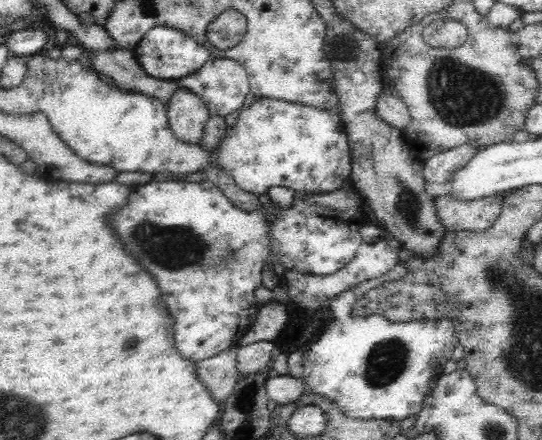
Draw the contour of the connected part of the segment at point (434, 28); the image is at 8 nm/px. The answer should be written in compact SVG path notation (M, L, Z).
M437 19L426 26L426 45L434 49L457 50L468 40L467 28L458 21Z

